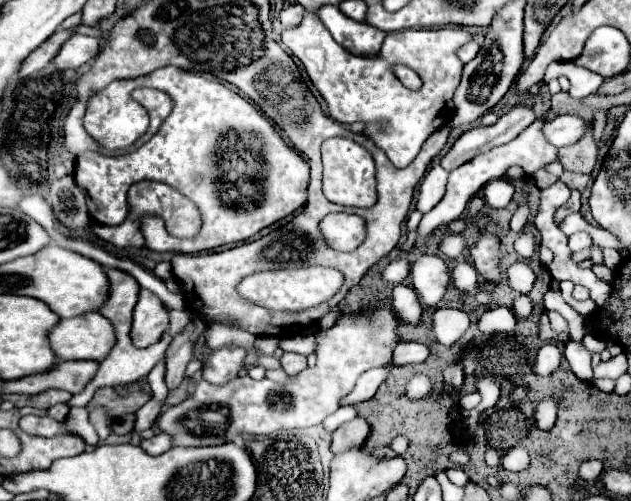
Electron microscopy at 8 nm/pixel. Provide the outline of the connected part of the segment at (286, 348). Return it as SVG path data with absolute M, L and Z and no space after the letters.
M297 334L281 338L279 347L284 352L300 352L300 354L308 356L308 354L312 354L312 352L316 350L316 340L314 340L314 336L303 336L301 334Z

